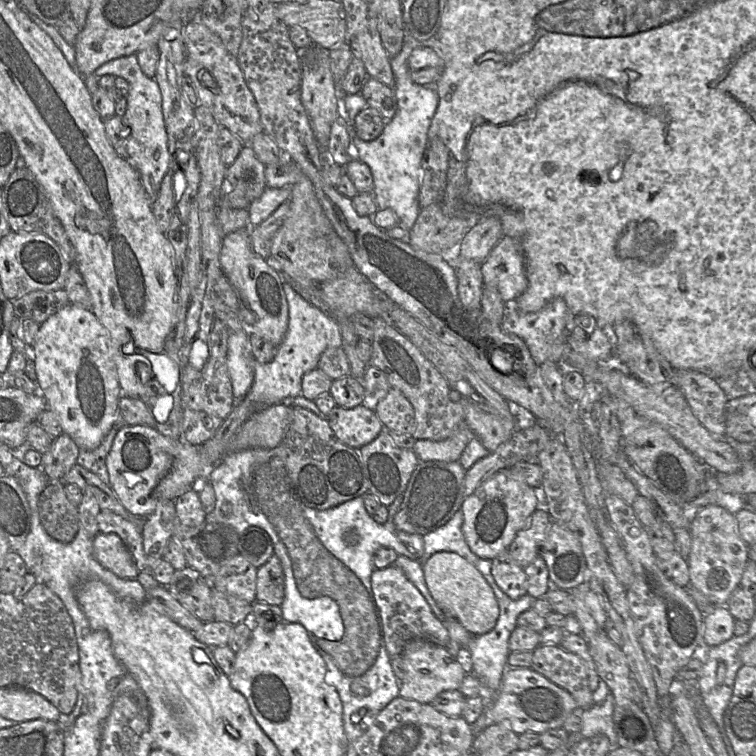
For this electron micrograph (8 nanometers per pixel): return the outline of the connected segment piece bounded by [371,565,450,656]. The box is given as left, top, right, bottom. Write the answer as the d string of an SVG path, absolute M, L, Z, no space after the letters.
M390 565L375 569L371 575L371 587L381 615L385 647L390 656L401 655L404 646L410 640L426 640L442 647L450 641L448 630L400 568Z

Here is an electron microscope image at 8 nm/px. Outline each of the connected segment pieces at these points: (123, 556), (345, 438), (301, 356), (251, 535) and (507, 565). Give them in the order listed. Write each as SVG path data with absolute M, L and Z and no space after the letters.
M98 533L93 538L93 555L119 578L137 579L139 570L122 539L114 533Z
M370 400L354 408L336 406L325 417L337 439L356 450L385 431Z
M284 282L283 287L289 308L288 330L284 340L277 347L275 358L272 362L263 364L256 361L252 353L250 337L245 330L229 331L227 367L232 382L235 405L242 400L248 400L259 406L263 406L263 408L268 408L280 404L288 397L302 395L303 377L305 374L318 367L322 353L329 348L343 347L340 326L336 321L328 314L306 301L289 283Z
M251 526L240 535L238 552L259 568L274 554L274 546L271 537L264 529Z
M508 549L491 560L491 572L501 590L516 600L527 593L526 574L510 555Z

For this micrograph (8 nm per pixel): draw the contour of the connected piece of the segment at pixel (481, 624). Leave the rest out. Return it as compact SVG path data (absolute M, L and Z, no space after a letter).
M455 552L434 553L423 563L427 588L442 612L457 620L467 631L476 636L492 630L499 616L499 605L492 588L480 571Z

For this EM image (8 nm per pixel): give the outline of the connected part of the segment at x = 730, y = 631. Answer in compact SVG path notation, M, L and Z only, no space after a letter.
M726 606L715 608L704 616L703 641L707 646L717 646L734 635L736 619Z

